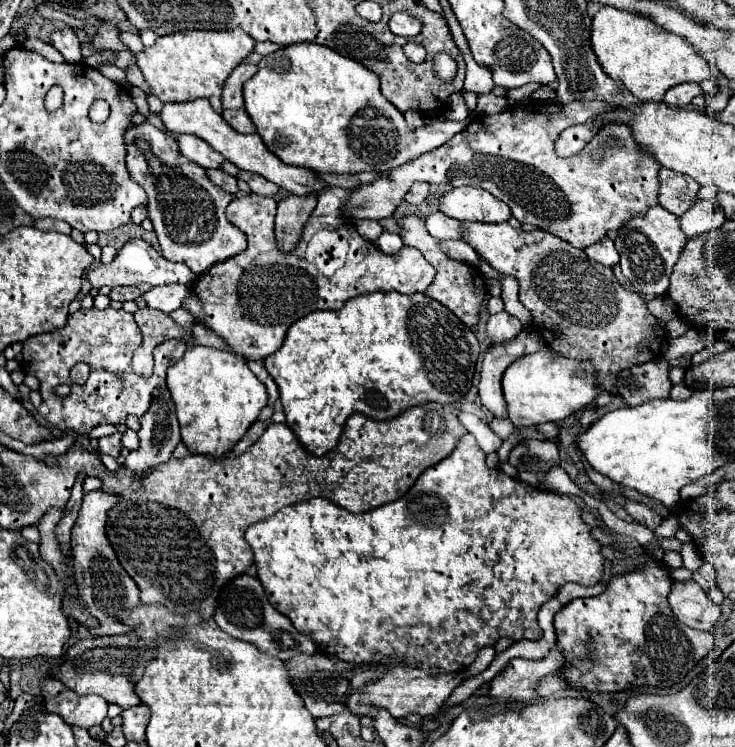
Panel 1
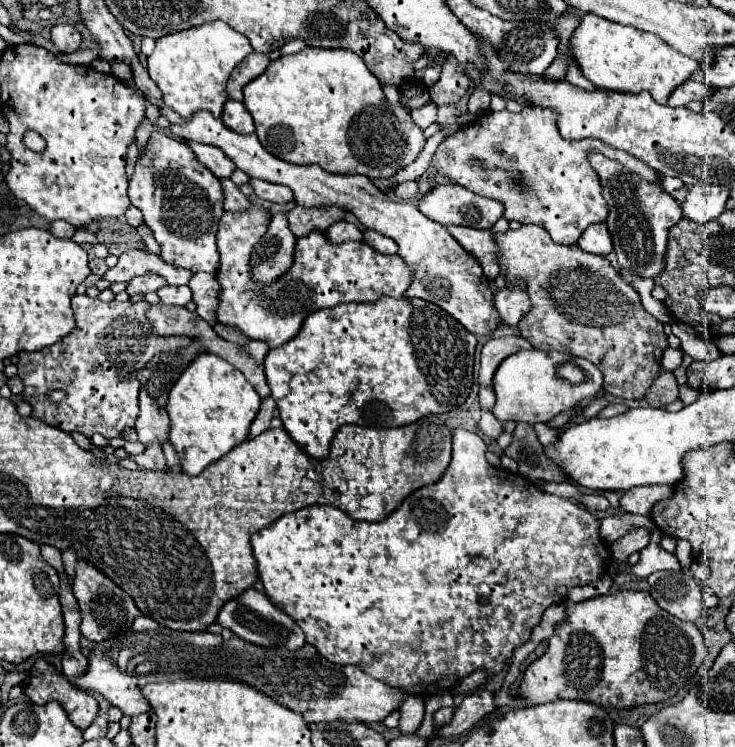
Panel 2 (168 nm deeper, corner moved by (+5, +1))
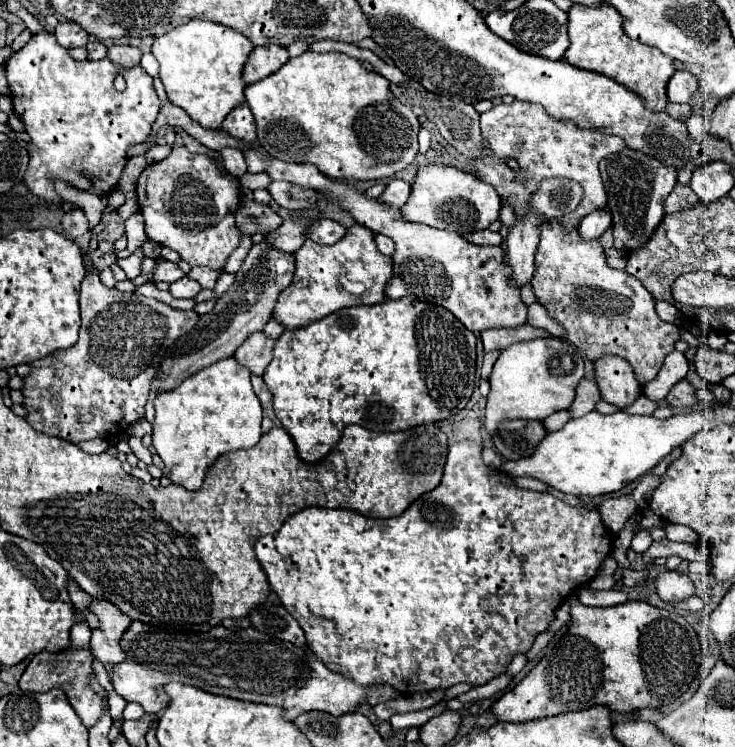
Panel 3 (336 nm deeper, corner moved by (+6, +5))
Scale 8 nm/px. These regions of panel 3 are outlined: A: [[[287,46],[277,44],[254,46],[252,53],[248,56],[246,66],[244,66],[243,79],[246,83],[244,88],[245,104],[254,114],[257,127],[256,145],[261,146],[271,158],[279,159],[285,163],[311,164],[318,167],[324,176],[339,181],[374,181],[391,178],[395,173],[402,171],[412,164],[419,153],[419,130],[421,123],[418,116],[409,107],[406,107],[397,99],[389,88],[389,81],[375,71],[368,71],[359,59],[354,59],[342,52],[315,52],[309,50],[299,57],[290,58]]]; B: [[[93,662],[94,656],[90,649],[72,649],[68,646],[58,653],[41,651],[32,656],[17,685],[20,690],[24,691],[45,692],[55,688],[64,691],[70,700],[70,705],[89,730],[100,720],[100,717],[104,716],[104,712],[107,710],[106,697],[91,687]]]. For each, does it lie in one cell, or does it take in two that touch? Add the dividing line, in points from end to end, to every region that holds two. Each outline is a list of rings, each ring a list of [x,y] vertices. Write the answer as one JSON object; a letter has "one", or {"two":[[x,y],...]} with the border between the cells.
{"A":{"two":[[290,59],[275,72],[263,79],[246,84]]},"B":"one"}

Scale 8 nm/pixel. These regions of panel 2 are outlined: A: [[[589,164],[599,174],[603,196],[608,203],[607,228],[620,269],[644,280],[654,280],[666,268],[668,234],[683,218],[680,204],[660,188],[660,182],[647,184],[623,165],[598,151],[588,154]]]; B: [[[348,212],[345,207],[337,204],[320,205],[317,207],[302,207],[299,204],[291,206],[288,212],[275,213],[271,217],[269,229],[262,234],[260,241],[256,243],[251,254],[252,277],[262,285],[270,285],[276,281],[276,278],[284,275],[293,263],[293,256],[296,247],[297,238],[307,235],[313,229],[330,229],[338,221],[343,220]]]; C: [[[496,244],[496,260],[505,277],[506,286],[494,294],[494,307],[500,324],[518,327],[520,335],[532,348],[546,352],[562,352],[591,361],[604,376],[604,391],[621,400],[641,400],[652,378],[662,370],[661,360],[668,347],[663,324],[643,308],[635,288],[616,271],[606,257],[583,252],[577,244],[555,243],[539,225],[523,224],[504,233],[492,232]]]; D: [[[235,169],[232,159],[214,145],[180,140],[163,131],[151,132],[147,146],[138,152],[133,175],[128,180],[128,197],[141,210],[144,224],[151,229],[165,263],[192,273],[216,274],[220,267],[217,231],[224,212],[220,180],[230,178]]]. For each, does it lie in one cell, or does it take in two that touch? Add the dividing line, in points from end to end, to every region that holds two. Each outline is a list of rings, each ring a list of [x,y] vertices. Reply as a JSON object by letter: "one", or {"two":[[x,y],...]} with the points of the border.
{"A":"one","B":{"two":[[288,212],[286,216],[289,228],[297,237]]},"C":{"two":[[506,286],[511,287],[520,284],[529,299],[529,308],[518,321],[517,326]]},"D":{"two":[[186,140],[186,144],[195,158],[205,165],[219,180]]}}

